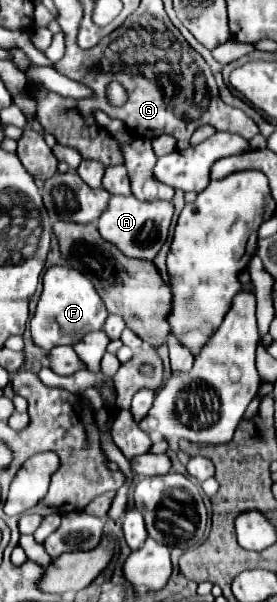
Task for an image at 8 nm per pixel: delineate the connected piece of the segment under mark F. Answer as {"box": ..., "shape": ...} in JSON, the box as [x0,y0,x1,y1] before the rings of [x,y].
{"box":[29,266,107,352],"shape":[[[53,266],[43,276],[43,292],[39,296],[37,310],[29,326],[33,342],[49,352],[53,346],[59,344],[71,346],[73,342],[79,342],[87,332],[101,330],[105,318],[107,318],[105,304],[99,298],[93,284],[89,282],[89,278],[85,278],[85,274],[81,274],[75,268]]]}

